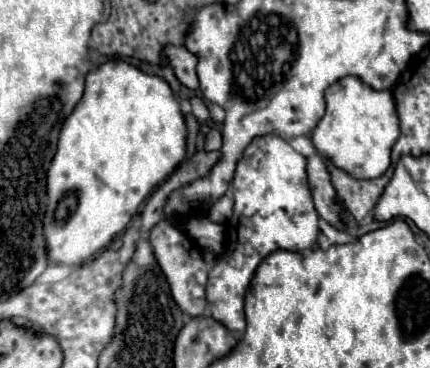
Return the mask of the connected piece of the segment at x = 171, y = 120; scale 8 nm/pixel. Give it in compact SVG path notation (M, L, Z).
M123 60L105 62L95 72L89 72L87 80L85 80L85 92L83 92L81 102L75 106L71 116L65 120L65 126L61 126L57 154L53 156L53 162L51 162L49 174L47 174L47 208L45 208L45 218L43 218L43 230L45 230L45 246L49 246L49 262L59 264L59 266L75 266L77 262L85 262L85 260L93 258L101 248L107 248L111 244L111 240L127 228L127 224L135 216L139 204L155 190L155 186L159 186L177 168L177 164L183 160L183 156L185 156L185 120L183 120L183 114L179 110L179 104L169 88L169 84L163 78L143 74L141 70L137 70L135 66L131 66Z

